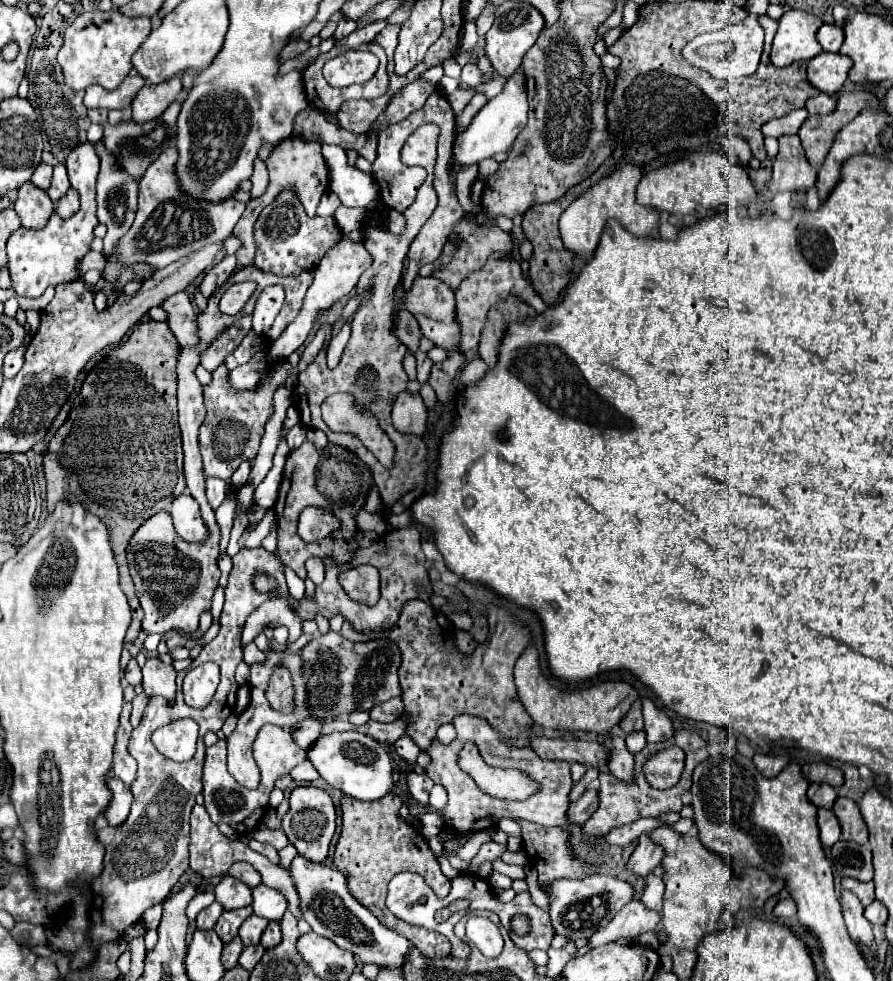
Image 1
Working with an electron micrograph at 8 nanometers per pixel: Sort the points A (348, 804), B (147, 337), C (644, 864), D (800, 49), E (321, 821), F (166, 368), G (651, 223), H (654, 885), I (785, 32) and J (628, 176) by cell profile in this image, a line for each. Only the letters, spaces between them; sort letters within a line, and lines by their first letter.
A
B F
C
D I
E
G J
H

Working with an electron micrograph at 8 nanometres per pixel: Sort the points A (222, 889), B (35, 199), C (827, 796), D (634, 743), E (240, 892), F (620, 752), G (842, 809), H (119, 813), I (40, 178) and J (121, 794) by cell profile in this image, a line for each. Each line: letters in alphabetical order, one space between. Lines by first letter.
A E
B
C
D
F
G
H J
I

